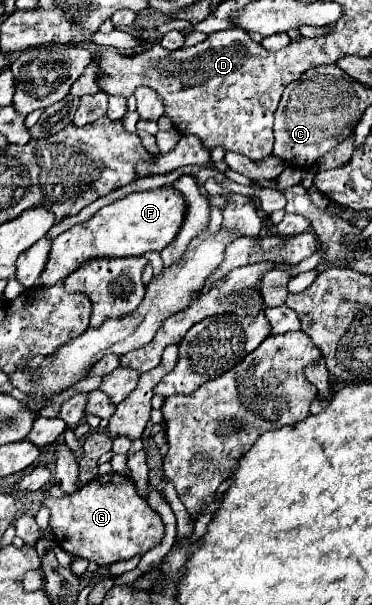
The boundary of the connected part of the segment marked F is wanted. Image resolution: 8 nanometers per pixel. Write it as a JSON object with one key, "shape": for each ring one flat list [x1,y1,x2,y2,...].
{"shape":[[162,186,162,188,156,188,156,190,148,190,148,192,132,192,126,198,120,198,120,200,100,208,86,222,80,222,80,224,72,226,70,230,62,232,58,238,54,238,46,268,44,268,42,276,38,278,36,288,48,288,52,284,64,282,78,266,82,266,84,262,88,262,92,258,128,258,128,256,142,256,142,254,146,254,150,250,160,252,178,234,182,218,184,218,184,200,182,200,182,194,174,192,172,186]]}

